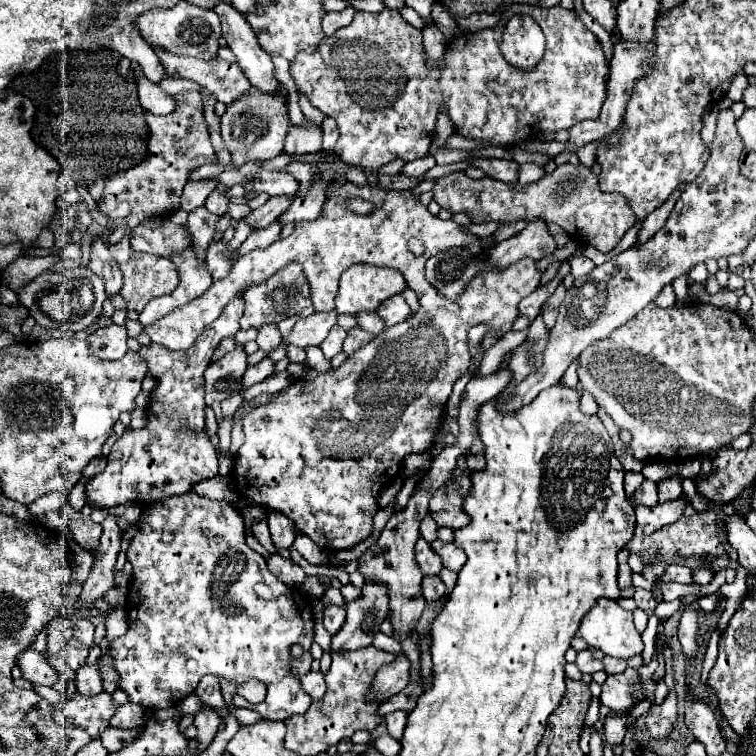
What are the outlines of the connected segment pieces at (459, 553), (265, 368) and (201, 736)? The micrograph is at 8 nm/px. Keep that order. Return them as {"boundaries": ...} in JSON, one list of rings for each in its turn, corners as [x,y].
{"boundaries":[[[[433,540],[431,548],[441,556],[443,566],[449,568],[449,570],[453,570],[453,572],[459,572],[463,568],[463,564],[467,562],[463,550],[457,548],[457,546],[453,546],[453,544],[447,544],[447,542],[441,542],[441,540]]],[[[263,358],[259,364],[247,368],[241,386],[243,386],[243,388],[249,388],[249,386],[253,386],[253,382],[261,382],[261,380],[265,380],[267,376],[271,376],[273,370],[275,370],[275,364],[271,362],[271,358]]],[[[203,710],[195,716],[195,722],[197,726],[197,742],[199,742],[199,750],[205,750],[211,742],[213,742],[213,736],[215,732],[219,730],[219,724],[221,724],[221,718],[211,712],[211,710]]]]}

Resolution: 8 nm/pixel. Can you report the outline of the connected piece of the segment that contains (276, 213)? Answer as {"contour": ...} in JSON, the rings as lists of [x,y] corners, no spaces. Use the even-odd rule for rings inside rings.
{"contour":[[[277,196],[277,198],[269,198],[261,208],[251,210],[247,216],[243,216],[243,220],[251,226],[251,230],[259,230],[275,222],[285,210],[287,210],[287,198]]]}

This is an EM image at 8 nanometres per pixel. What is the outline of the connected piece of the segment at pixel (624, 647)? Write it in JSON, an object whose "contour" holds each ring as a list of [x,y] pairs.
{"contour":[[[599,598],[597,604],[585,614],[585,618],[581,622],[581,628],[579,628],[579,634],[589,644],[591,650],[599,648],[607,656],[613,656],[613,658],[627,660],[627,658],[633,658],[633,656],[643,652],[643,640],[641,640],[641,634],[633,626],[633,614],[623,610],[617,600]]]}

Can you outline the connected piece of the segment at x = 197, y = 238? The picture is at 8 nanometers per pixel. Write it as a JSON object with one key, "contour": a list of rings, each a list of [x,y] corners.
{"contour":[[[195,208],[191,214],[189,214],[189,222],[187,222],[187,228],[191,228],[191,234],[193,234],[193,244],[195,244],[195,254],[199,258],[205,260],[207,256],[207,248],[211,244],[211,236],[213,236],[213,228],[215,228],[215,222],[219,220],[219,216],[211,214],[207,208]]]}

